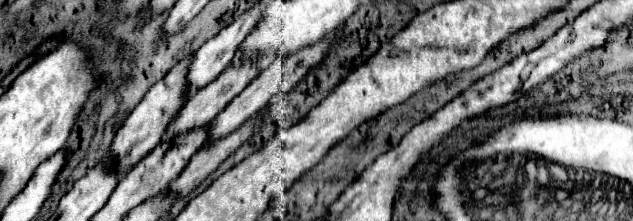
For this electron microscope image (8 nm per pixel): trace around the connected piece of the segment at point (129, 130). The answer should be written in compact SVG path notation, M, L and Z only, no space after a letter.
M194 54L186 56L182 62L178 62L162 80L158 80L148 94L142 98L142 102L130 112L130 116L124 120L122 128L118 130L110 154L120 156L120 160L124 160L124 164L120 164L120 172L124 168L134 166L144 154L148 154L152 148L156 148L166 132L166 128L170 126L170 122L178 116L178 112L182 110L184 102L188 100L188 66L194 60Z

